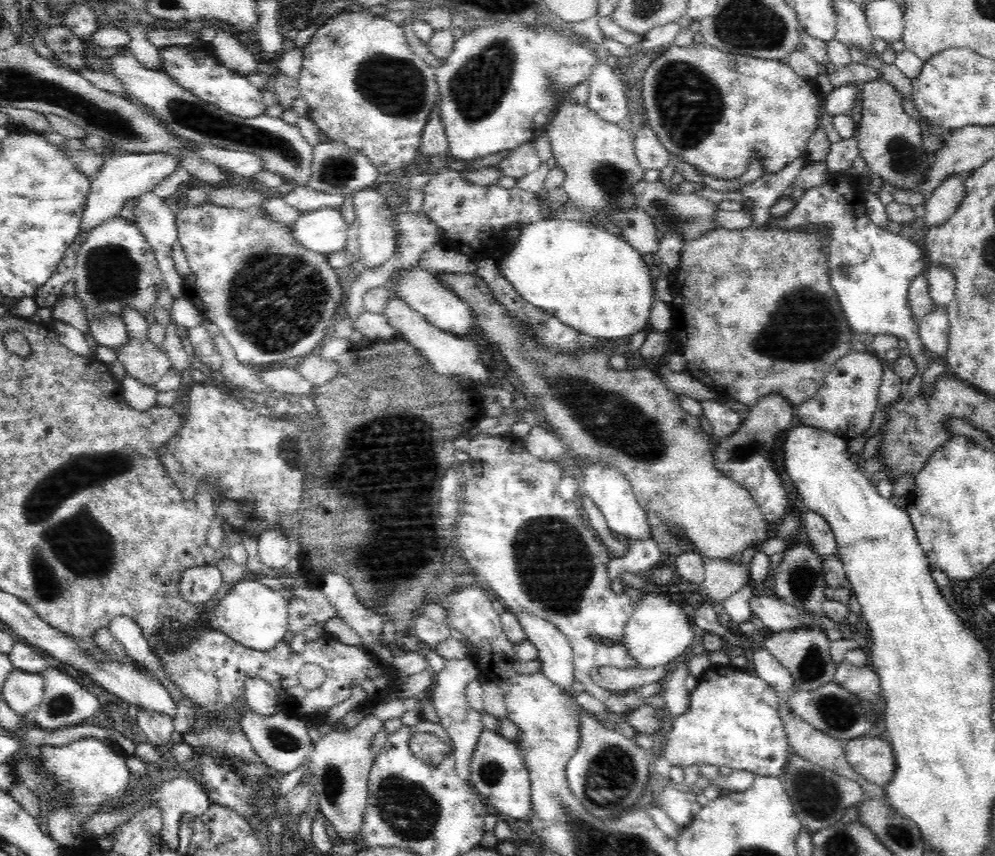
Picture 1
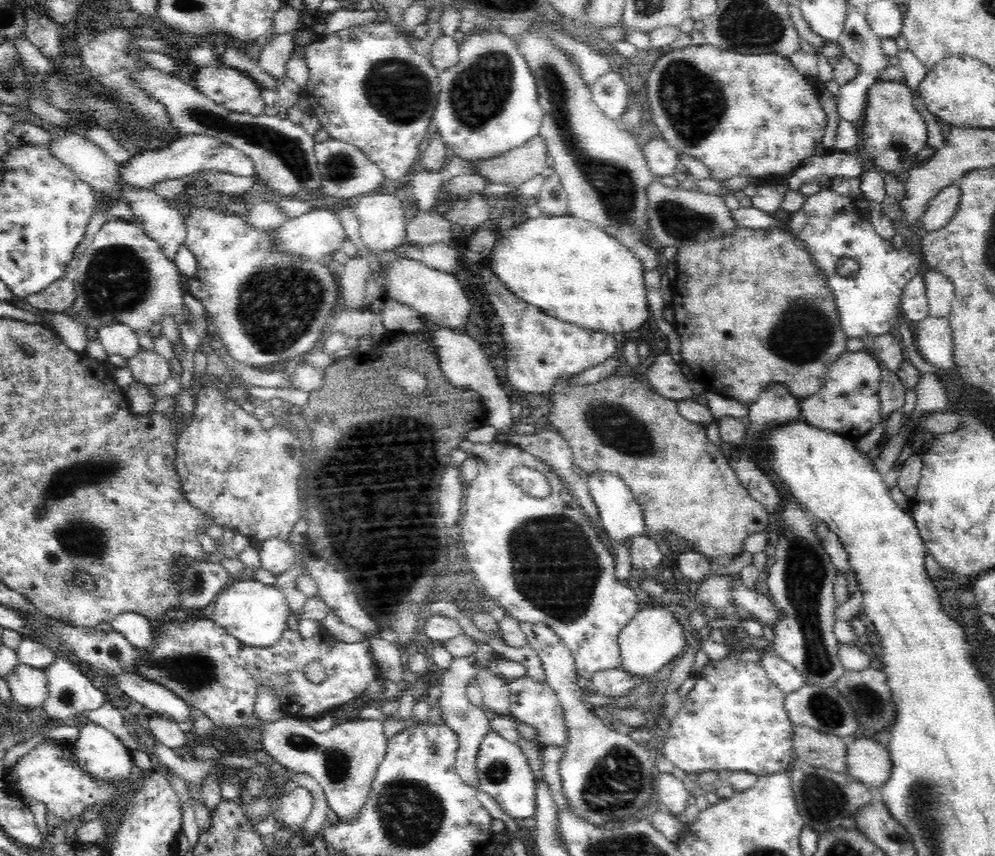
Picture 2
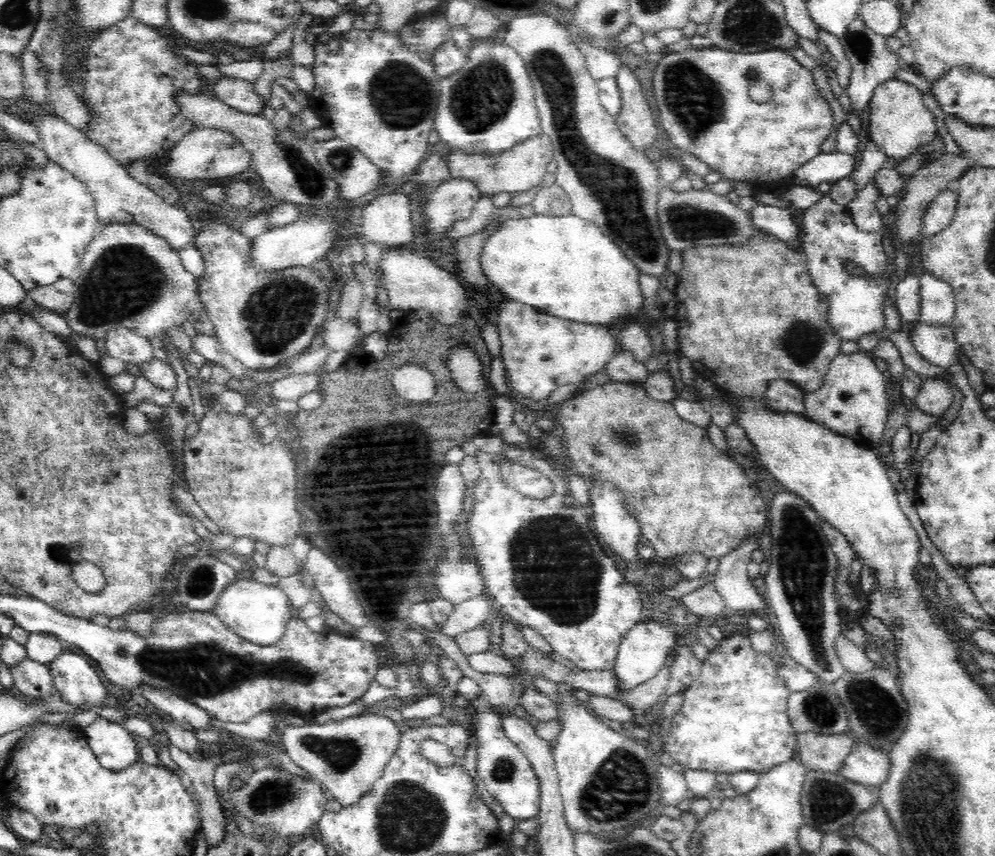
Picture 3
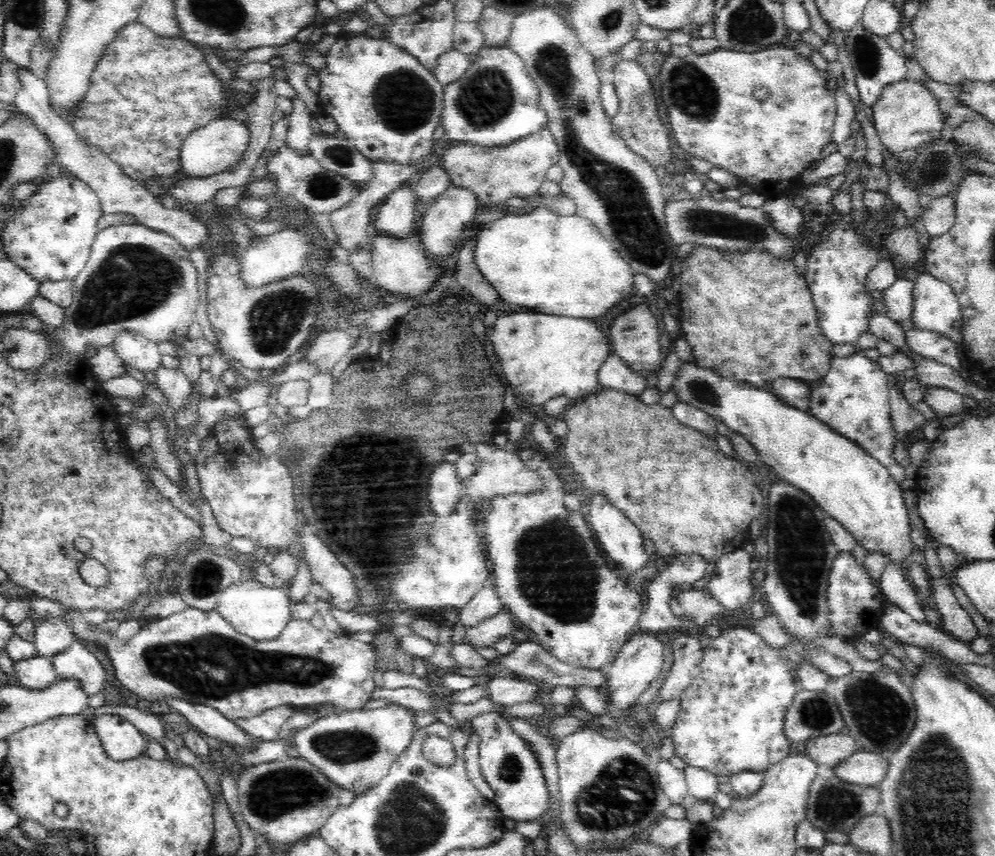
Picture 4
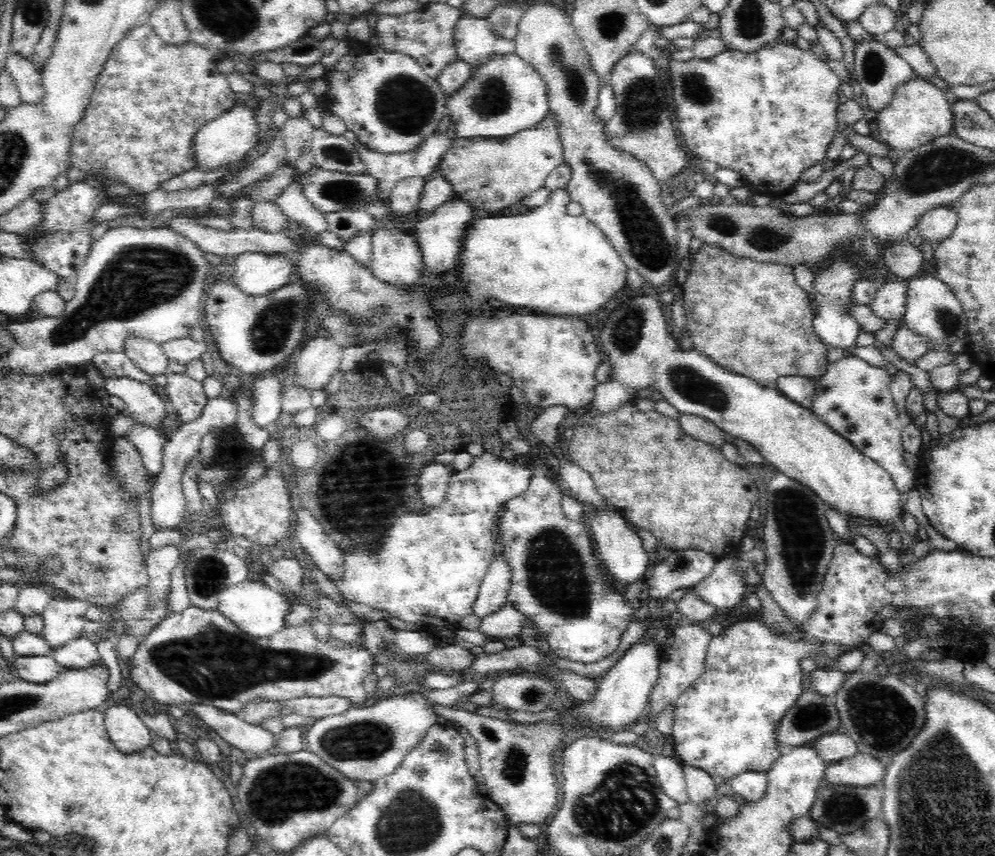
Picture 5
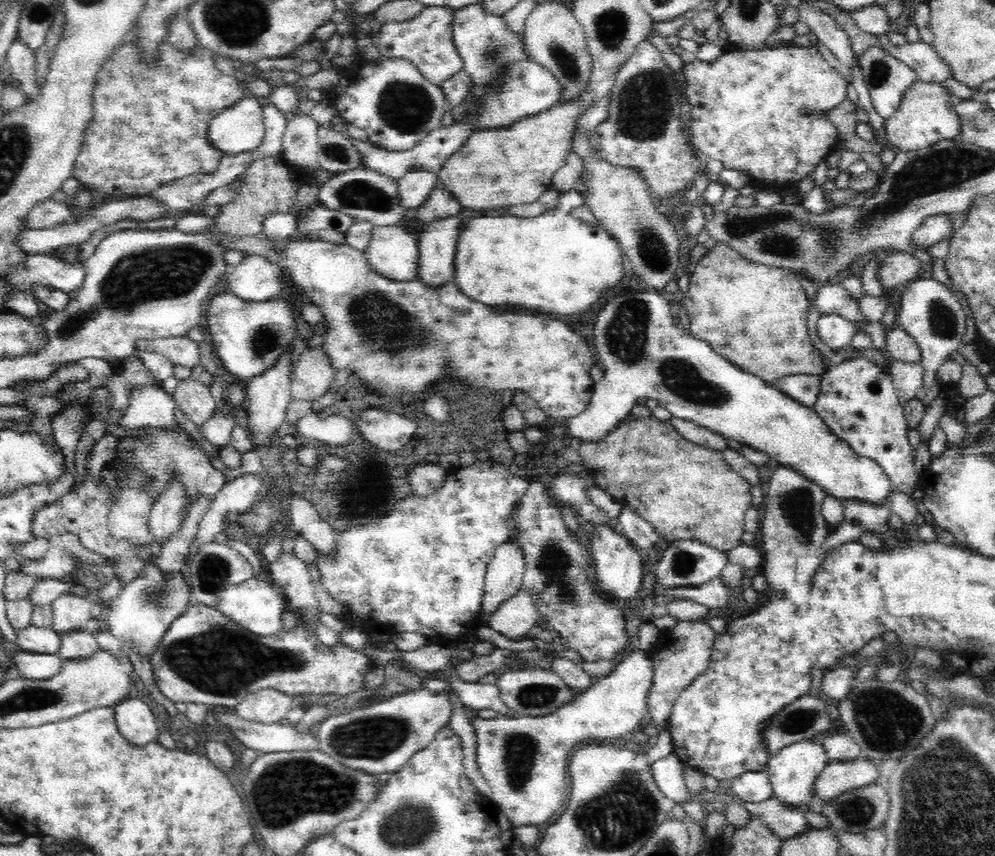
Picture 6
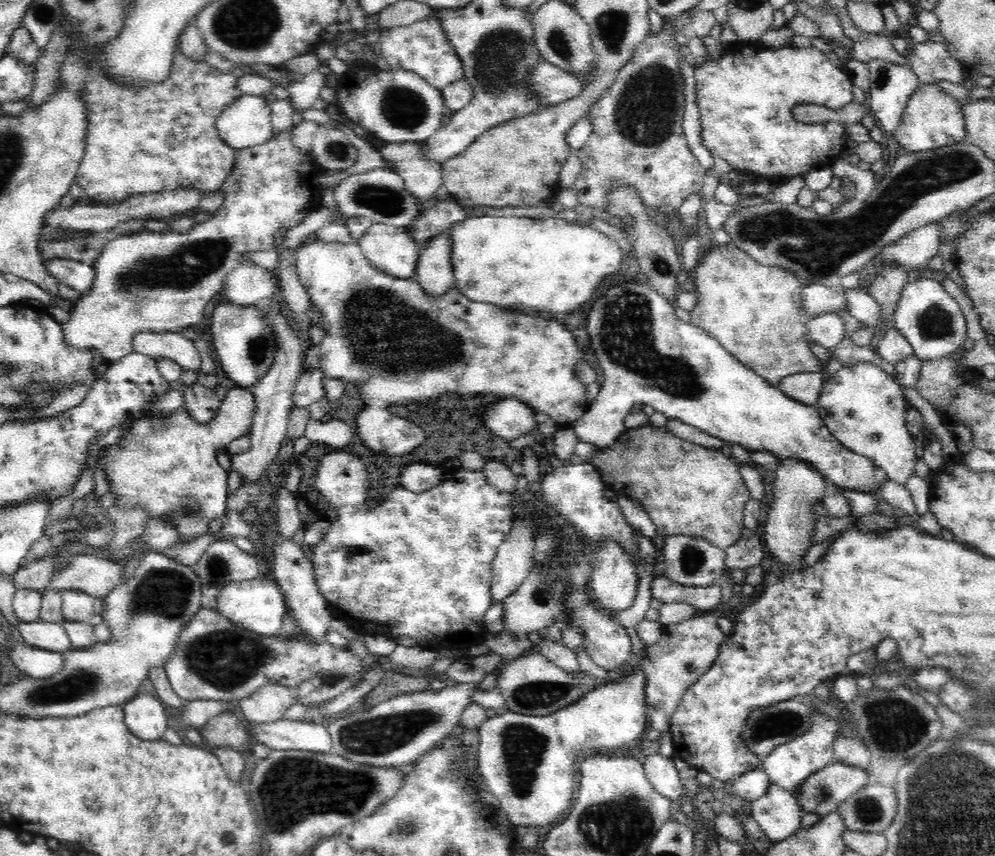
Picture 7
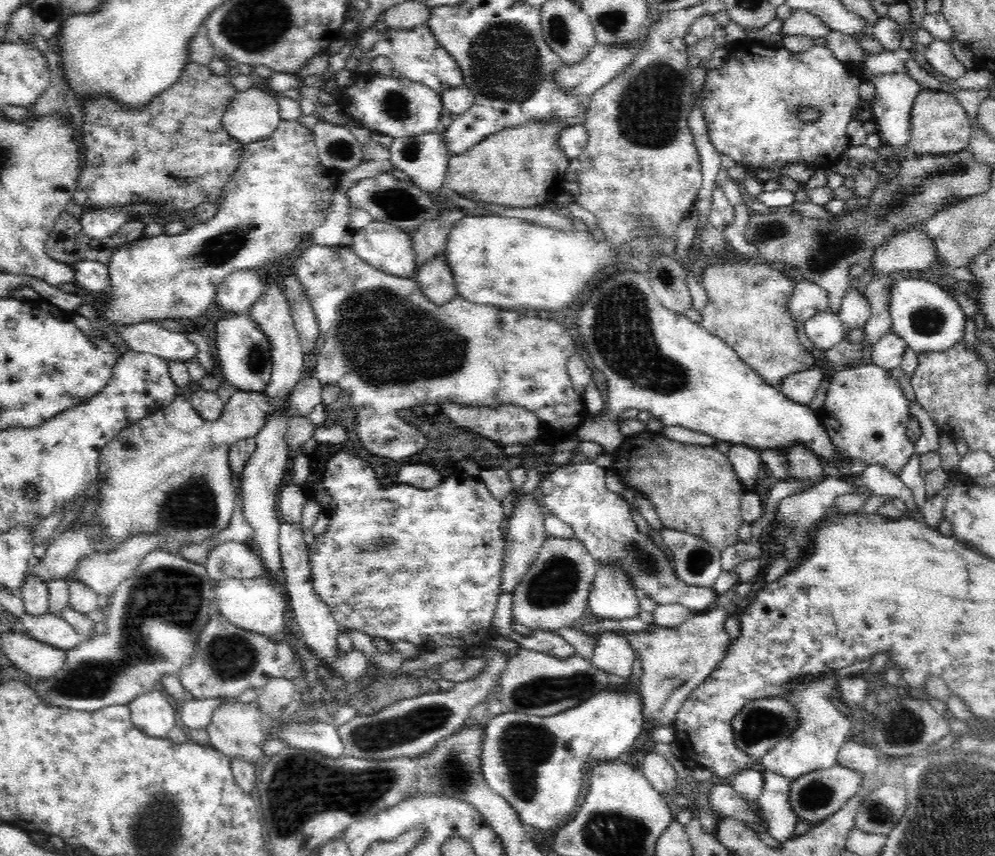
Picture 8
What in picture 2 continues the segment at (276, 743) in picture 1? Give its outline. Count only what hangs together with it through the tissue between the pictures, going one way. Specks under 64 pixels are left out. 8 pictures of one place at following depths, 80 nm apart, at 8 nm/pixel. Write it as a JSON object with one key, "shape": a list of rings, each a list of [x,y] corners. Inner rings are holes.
{"shape":[[[294,714],[276,722],[262,720],[256,729],[262,733],[260,755],[265,763],[277,760],[285,768],[309,774],[320,783],[328,806],[339,821],[358,818],[362,806],[368,802],[378,766],[388,752],[390,739],[384,734],[384,721],[350,716],[341,719],[328,732],[316,732],[310,728],[306,717]]]}

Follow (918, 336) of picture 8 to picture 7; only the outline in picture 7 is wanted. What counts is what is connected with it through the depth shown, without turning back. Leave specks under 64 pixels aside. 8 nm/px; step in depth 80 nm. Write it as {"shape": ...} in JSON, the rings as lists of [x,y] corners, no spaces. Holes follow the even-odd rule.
{"shape":[[[931,277],[918,278],[903,286],[891,319],[891,326],[906,337],[914,355],[923,361],[948,357],[949,354],[956,353],[968,333],[967,323],[959,304],[946,292],[940,282]]]}

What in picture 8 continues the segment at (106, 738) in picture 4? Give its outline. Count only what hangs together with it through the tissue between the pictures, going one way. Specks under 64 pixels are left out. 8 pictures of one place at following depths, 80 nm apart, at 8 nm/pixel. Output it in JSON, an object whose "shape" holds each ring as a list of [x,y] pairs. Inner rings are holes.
{"shape":[[[160,690],[142,694],[128,706],[134,725],[153,738],[167,738],[176,726],[176,711]]]}

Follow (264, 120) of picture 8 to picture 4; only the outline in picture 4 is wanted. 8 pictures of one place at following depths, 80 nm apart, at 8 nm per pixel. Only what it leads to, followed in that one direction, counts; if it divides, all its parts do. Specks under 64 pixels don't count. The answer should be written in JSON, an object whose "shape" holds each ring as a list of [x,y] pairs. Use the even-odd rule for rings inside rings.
{"shape":[[[222,115],[194,130],[188,138],[182,142],[180,148],[180,161],[182,161],[181,172],[189,177],[206,178],[231,169],[242,158],[248,148],[251,130],[244,121],[238,121],[230,115]]]}

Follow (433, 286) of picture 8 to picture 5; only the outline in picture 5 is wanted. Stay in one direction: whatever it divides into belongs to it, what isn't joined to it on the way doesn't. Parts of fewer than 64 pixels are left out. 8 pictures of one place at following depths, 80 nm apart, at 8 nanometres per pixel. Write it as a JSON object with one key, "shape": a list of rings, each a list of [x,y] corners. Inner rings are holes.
{"shape":[[[455,196],[449,204],[438,208],[432,215],[420,216],[412,232],[422,252],[424,271],[430,272],[430,276],[440,278],[440,276],[446,275],[448,270],[457,266],[463,245],[463,236],[474,219],[474,211],[470,202]]]}

